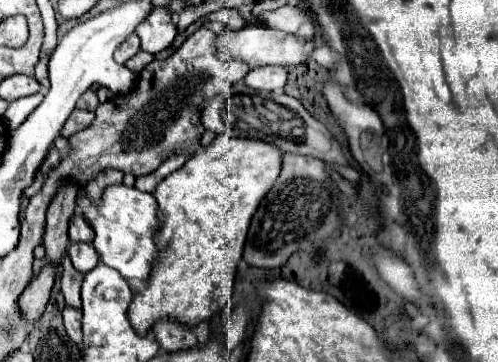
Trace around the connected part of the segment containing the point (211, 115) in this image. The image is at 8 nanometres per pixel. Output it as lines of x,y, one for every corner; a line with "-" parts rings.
218,95
210,97
204,101
204,107
202,107
202,123
208,131
214,131
214,133
228,133
228,135
234,135
234,137
240,137
242,131
238,127
230,127
220,111
218,115

